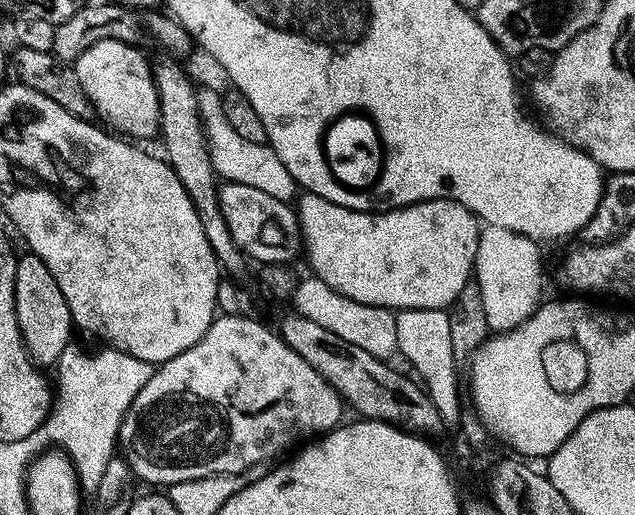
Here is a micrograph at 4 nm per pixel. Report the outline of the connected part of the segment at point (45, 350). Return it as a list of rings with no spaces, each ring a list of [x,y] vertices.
[[[33,254],[23,255],[16,270],[16,318],[20,322],[20,334],[26,343],[26,352],[39,369],[53,369],[75,339],[76,325],[70,303],[64,299],[60,282],[48,270],[46,261]]]

